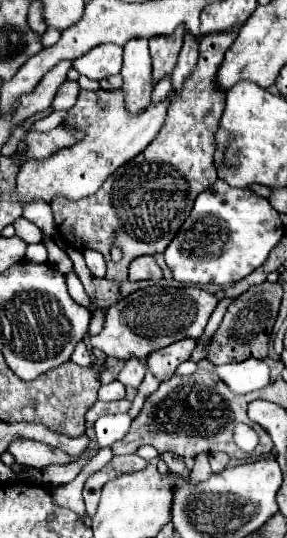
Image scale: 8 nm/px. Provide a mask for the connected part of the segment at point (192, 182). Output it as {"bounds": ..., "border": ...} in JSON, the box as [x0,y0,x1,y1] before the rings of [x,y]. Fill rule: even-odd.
{"bounds":[52,33,234,281],"border":[[[216,33],[200,39],[200,55],[196,69],[184,79],[182,89],[172,91],[168,97],[166,121],[154,141],[118,171],[90,197],[66,203],[66,199],[56,199],[52,203],[52,213],[56,229],[66,247],[72,249],[94,249],[104,255],[106,279],[126,281],[128,265],[136,257],[162,253],[170,239],[178,233],[178,227],[186,221],[192,211],[194,199],[216,183],[216,171],[212,163],[214,153],[214,133],[218,129],[224,111],[224,91],[216,89],[216,71],[224,59],[226,49],[234,43],[234,33]],[[118,231],[118,245],[122,247],[122,261],[110,261],[110,243]]]}

